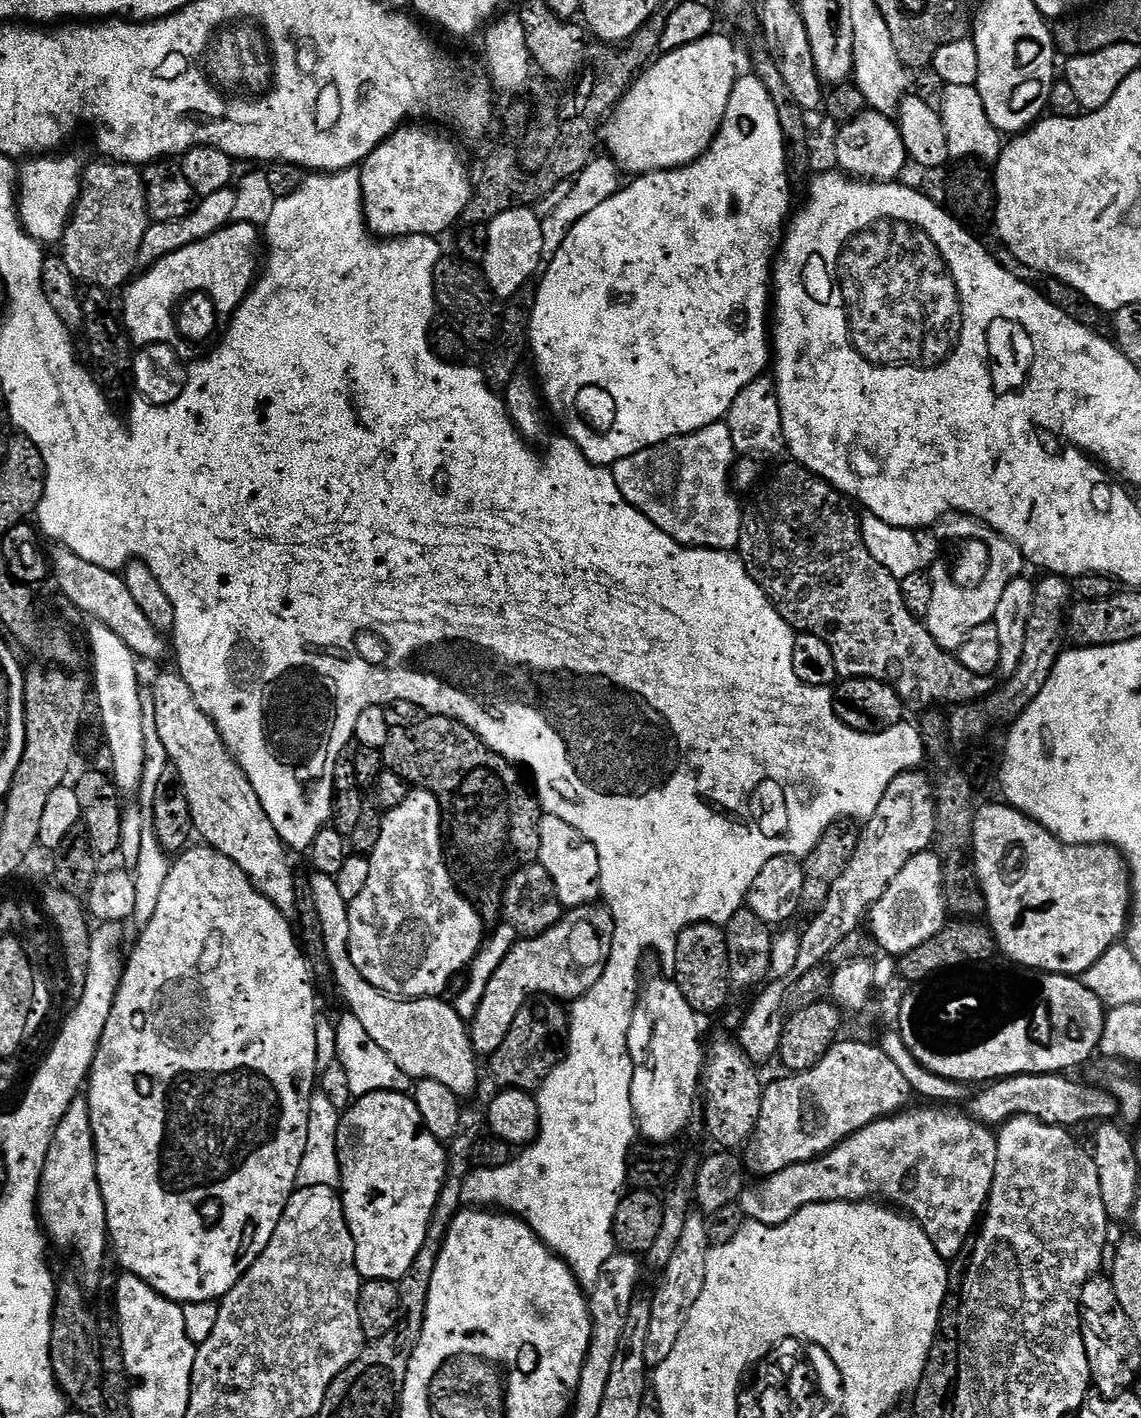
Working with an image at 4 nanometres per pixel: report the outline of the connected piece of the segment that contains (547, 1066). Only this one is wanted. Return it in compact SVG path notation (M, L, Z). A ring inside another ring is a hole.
M533 998L518 1010L510 1026L510 1034L502 1038L502 1046L491 1053L488 1068L501 1089L520 1088L535 1093L561 1062L568 1039L568 1017L565 1005L551 998Z

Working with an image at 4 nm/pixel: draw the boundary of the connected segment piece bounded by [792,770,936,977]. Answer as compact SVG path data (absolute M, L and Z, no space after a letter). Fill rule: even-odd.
M920 770L903 772L886 786L878 810L863 821L856 838L856 849L842 870L838 882L830 886L830 898L811 917L812 920L800 932L798 942L798 962L794 962L793 977L821 967L824 959L859 926L865 923L870 909L890 886L890 882L910 862L912 856L927 852L936 836L936 805L930 780ZM864 828L864 829L863 829Z

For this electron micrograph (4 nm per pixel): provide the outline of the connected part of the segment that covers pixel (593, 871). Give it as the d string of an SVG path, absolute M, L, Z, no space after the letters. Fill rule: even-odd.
M541 815L538 826L538 842L540 855L538 863L544 867L552 883L552 890L560 902L561 909L580 908L583 904L591 904L600 896L600 867L598 852L592 843L570 822L562 822L562 818Z

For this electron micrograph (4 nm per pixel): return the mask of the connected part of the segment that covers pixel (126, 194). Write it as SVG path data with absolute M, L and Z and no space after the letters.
M104 158L97 161L85 172L83 169L76 208L68 220L58 252L70 274L81 285L120 290L137 271L136 259L150 223L144 197L144 177L135 164L117 164Z

